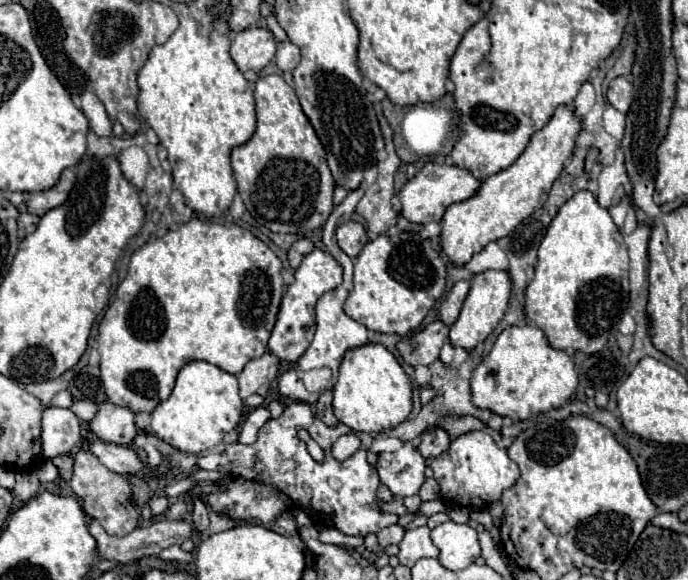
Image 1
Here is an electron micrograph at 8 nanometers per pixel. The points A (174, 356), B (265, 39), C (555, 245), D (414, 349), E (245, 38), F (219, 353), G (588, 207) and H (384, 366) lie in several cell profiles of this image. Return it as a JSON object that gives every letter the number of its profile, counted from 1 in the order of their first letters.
{"A":1,"B":2,"C":3,"D":4,"E":2,"F":1,"G":3,"H":5}

